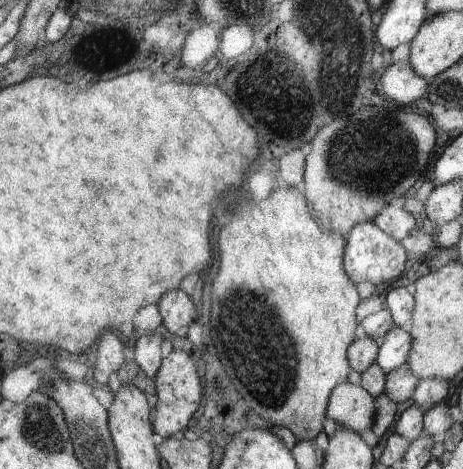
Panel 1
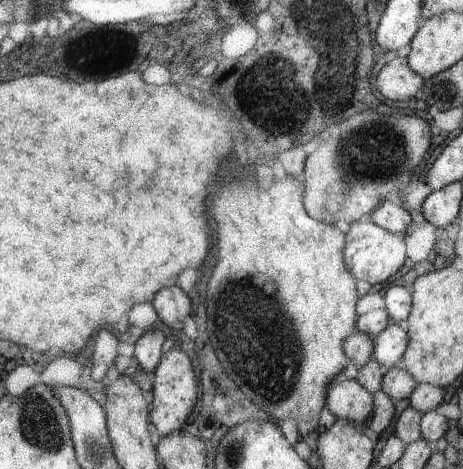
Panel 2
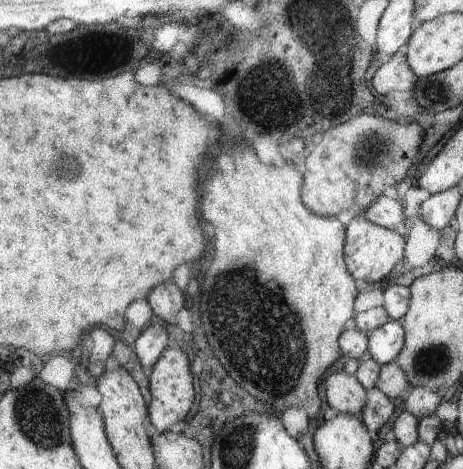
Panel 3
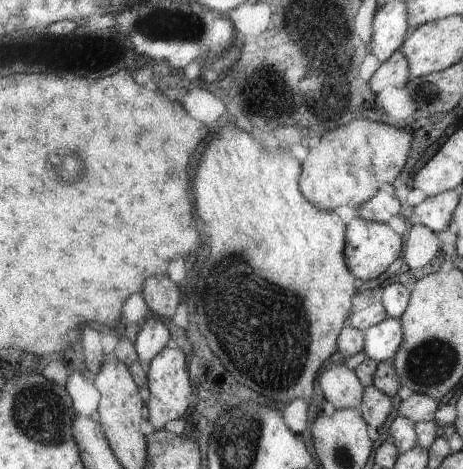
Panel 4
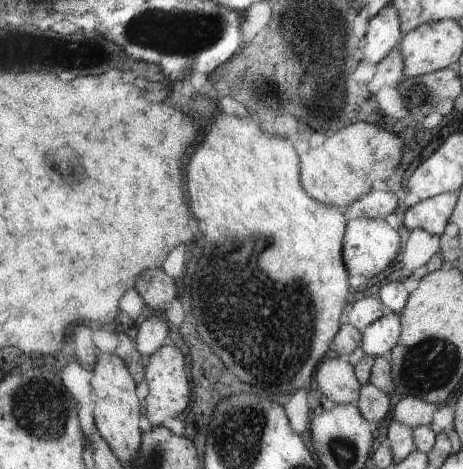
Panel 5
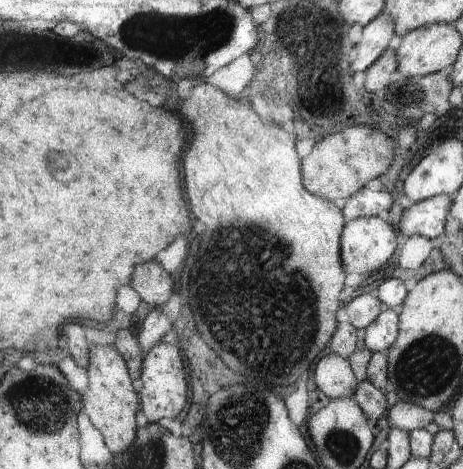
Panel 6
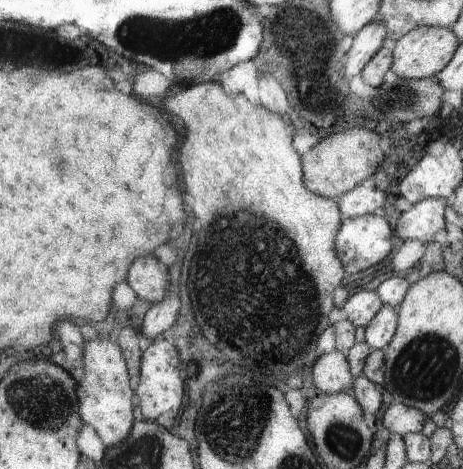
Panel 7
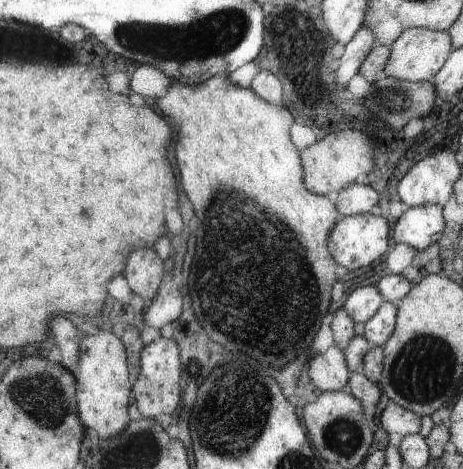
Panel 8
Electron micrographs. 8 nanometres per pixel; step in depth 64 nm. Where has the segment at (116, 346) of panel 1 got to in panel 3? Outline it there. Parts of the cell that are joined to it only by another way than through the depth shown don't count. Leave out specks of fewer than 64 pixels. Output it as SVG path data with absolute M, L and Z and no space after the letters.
M95 328L89 336L85 346L89 348L89 376L99 378L105 372L105 364L109 356L115 356L117 342L105 328Z

